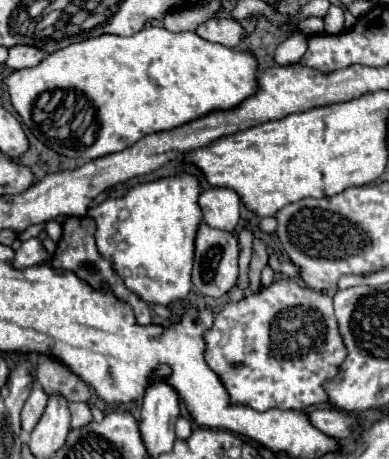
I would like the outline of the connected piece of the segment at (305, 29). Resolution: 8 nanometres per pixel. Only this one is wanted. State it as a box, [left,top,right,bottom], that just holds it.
[297,17,324,35]

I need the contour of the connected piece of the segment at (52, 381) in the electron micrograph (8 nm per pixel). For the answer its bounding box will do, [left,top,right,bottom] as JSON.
[37,356,91,402]

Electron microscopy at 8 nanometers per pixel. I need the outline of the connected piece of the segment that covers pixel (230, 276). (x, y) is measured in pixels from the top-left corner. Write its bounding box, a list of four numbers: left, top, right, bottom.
[193,224,239,298]

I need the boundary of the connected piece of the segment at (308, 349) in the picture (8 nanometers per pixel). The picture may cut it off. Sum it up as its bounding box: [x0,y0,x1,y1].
[205,280,345,412]

